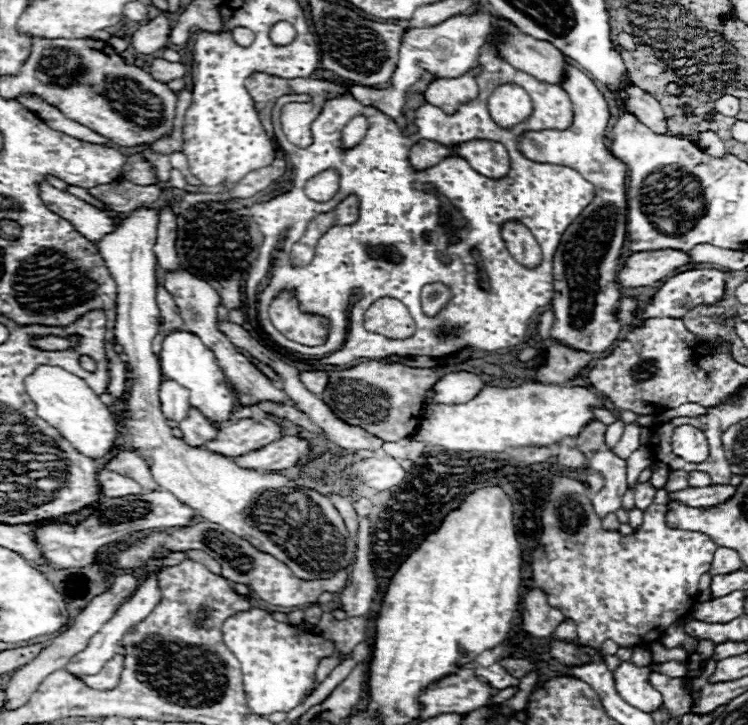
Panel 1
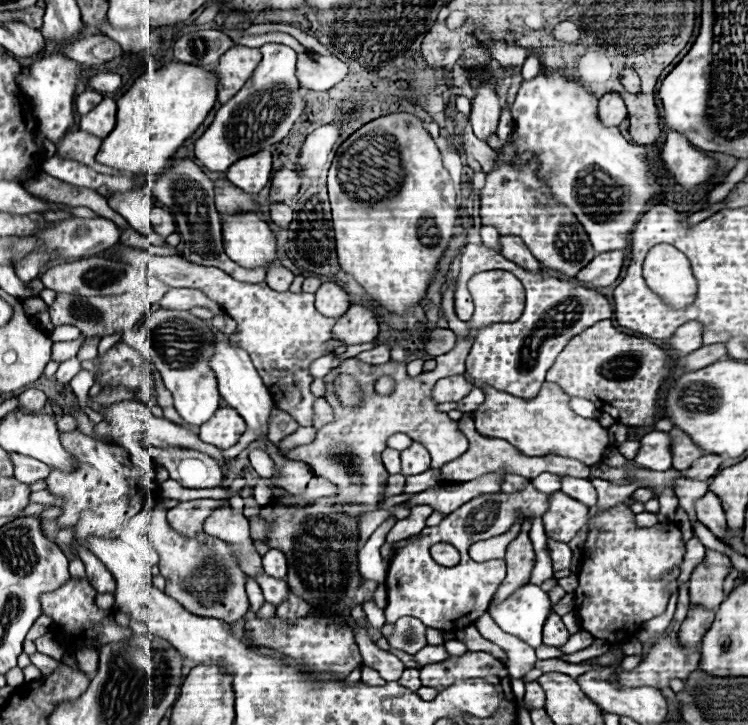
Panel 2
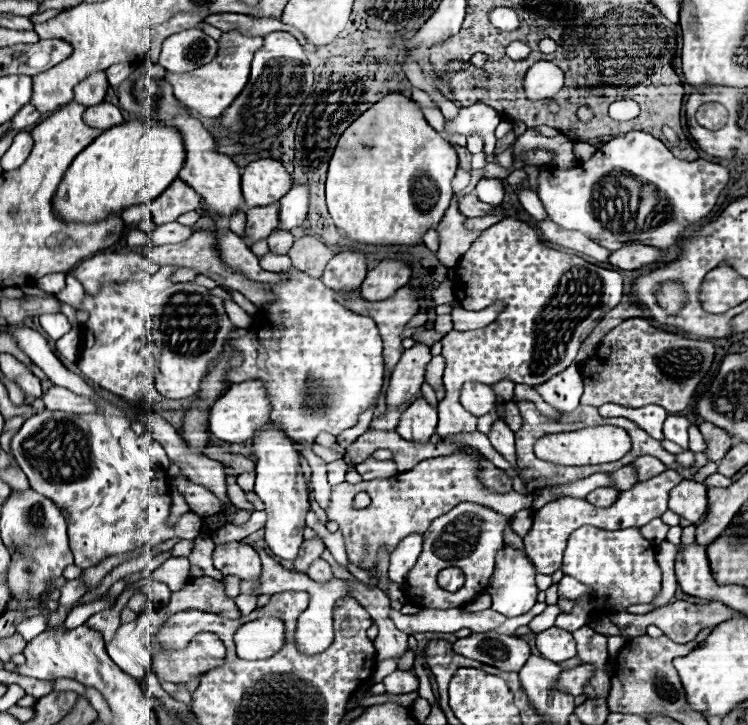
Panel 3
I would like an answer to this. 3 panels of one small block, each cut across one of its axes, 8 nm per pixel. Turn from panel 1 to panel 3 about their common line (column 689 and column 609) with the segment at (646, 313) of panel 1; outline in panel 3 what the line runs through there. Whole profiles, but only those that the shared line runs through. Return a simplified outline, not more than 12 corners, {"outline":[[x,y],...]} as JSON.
{"outline":[[516,218],[456,266],[440,438],[476,430],[464,382],[538,386],[624,294],[618,272],[546,248]]}

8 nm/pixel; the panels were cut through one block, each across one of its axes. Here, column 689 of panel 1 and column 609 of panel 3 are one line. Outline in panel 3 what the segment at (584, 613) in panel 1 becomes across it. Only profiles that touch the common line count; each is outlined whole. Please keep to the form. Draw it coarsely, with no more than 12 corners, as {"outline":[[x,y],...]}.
{"outline":[[584,525],[562,572],[586,584],[554,626],[574,632],[660,592],[656,544],[638,527]]}

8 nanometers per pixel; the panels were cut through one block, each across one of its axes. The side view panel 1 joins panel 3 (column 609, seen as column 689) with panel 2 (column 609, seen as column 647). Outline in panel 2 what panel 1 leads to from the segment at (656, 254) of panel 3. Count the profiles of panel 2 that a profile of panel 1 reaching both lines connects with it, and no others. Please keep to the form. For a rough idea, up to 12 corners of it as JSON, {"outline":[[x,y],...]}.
{"outline":[[624,252],[598,254],[576,280],[606,288],[618,278]]}

